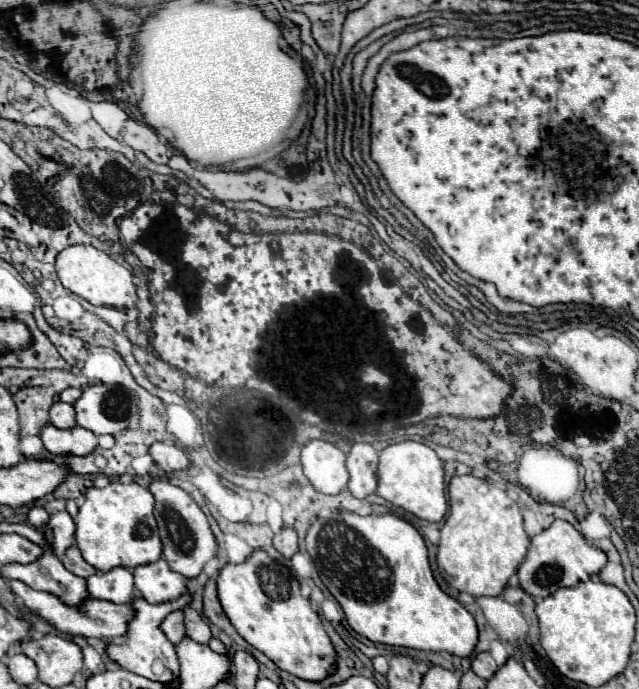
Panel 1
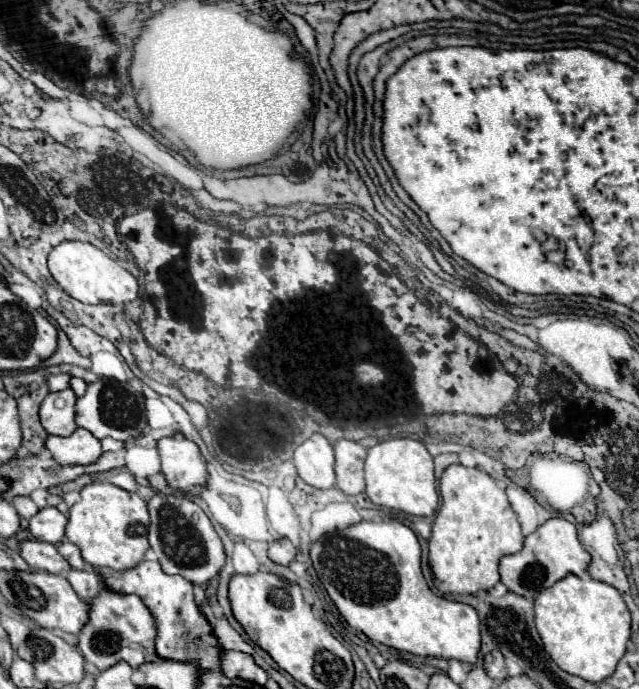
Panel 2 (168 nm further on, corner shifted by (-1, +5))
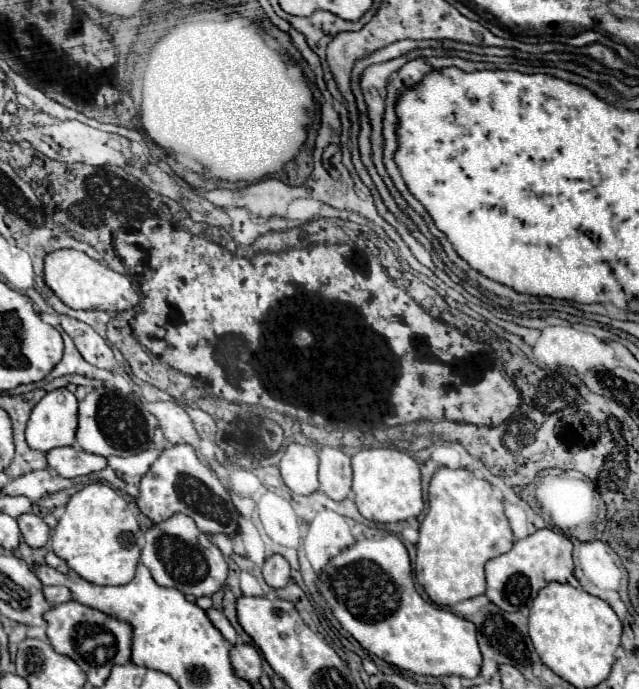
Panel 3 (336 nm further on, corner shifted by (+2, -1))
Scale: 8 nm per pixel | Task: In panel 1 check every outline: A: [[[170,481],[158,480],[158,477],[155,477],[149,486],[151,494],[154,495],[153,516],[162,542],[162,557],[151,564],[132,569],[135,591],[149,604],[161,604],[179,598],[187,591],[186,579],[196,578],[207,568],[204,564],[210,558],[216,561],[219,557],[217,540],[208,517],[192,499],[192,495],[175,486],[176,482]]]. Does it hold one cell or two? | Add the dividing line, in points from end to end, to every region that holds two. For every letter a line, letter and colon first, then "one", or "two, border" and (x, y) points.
A: two, border (163, 557), (171, 569), (181, 573), (186, 578)

